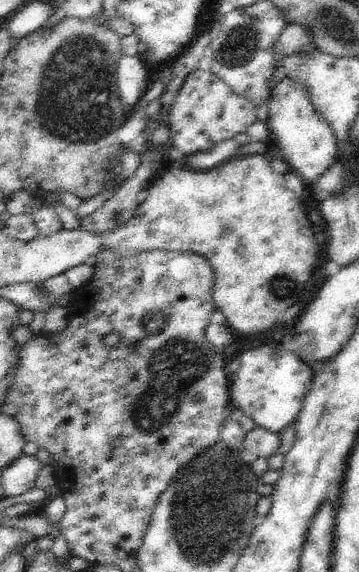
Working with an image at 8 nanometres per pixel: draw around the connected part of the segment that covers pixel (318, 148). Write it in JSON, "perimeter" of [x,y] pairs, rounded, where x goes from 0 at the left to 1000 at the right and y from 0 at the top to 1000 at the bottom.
{"perimeter":[[[808,133],[794,135],[766,152],[747,185],[752,192],[744,219],[755,248],[786,260],[788,276],[808,288],[808,295],[872,325],[905,297],[936,283],[944,238],[925,227],[922,215],[903,206],[903,199],[891,199],[891,189],[869,171],[869,157],[858,157],[858,150],[830,150],[830,143],[819,143]]]}

